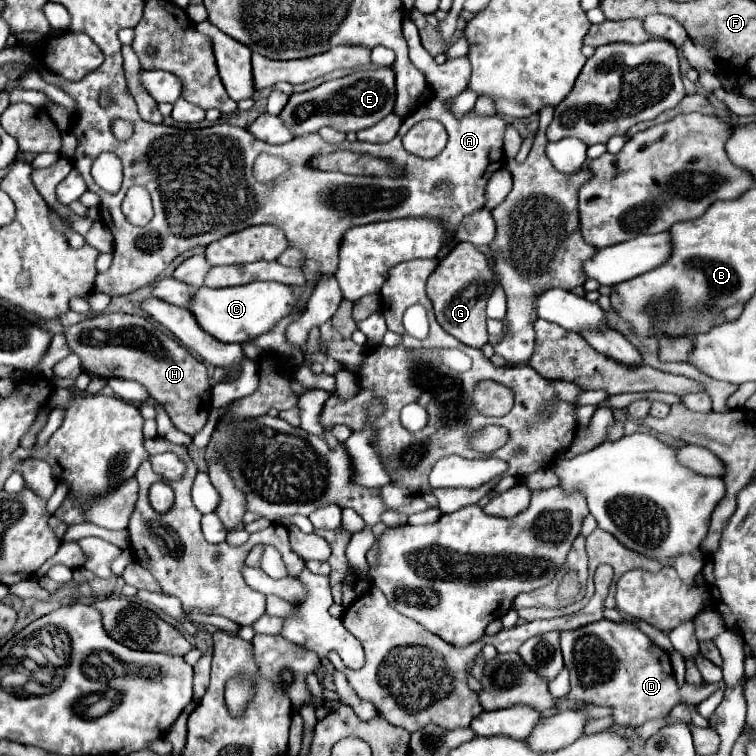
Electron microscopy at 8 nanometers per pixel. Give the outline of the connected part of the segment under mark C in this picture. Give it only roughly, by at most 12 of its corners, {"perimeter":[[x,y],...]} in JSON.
{"perimeter":[[201,286],[189,312],[221,342],[247,342],[295,306],[289,286]]}

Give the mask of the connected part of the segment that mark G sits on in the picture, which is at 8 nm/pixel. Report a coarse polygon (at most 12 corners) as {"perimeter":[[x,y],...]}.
{"perimeter":[[457,244],[427,280],[435,318],[459,342],[487,342],[497,286],[477,248]]}

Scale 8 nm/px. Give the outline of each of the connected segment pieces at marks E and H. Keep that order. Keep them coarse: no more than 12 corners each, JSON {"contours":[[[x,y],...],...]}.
{"contours":[[[391,68],[357,70],[293,94],[293,136],[359,132],[391,114]],[[137,314],[65,330],[83,372],[133,380],[195,436],[207,368]]]}

